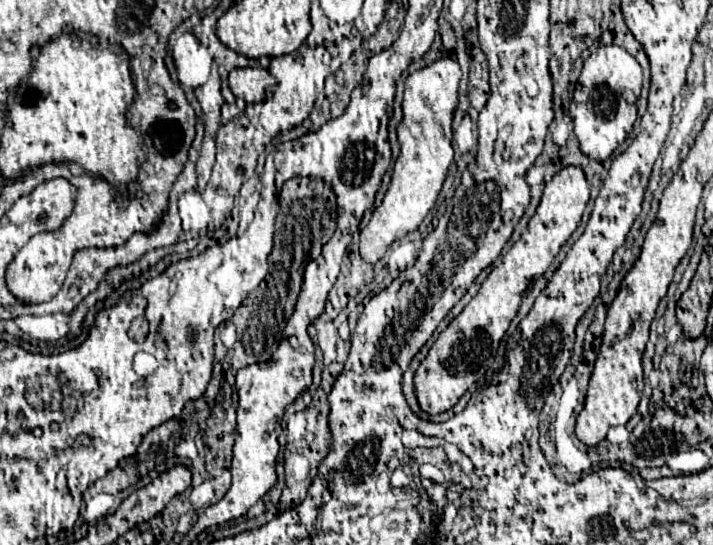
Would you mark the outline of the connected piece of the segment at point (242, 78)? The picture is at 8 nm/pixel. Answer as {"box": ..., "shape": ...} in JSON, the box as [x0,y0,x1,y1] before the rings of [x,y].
{"box":[229,68,277,104],"shape":[[[235,68],[229,72],[229,88],[247,104],[269,100],[277,88],[275,78],[263,68]]]}

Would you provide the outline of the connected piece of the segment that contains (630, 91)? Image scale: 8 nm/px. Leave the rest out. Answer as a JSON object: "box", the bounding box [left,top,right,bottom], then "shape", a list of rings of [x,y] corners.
{"box":[571,46,643,160],"shape":[[[599,46],[581,70],[575,86],[575,108],[571,108],[575,136],[581,144],[581,152],[595,160],[605,160],[633,130],[637,118],[637,98],[641,94],[643,72],[639,62],[619,46]]]}

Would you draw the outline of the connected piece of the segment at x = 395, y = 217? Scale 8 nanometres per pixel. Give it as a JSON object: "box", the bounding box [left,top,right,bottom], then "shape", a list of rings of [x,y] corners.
{"box":[361,58,461,264],"shape":[[[439,58],[405,80],[403,122],[397,128],[401,154],[393,170],[391,186],[383,204],[375,208],[371,222],[361,230],[361,256],[365,262],[375,264],[383,258],[385,250],[399,238],[417,230],[423,218],[431,212],[447,178],[453,162],[453,116],[459,102],[461,66],[453,58]]]}

